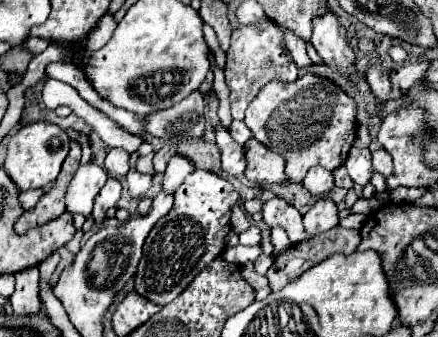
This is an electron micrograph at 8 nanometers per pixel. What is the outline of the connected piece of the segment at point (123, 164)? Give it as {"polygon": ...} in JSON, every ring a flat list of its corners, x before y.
{"polygon":[[112,148,106,156,106,168,114,176,124,176,124,168,128,168,128,152,120,148]]}

